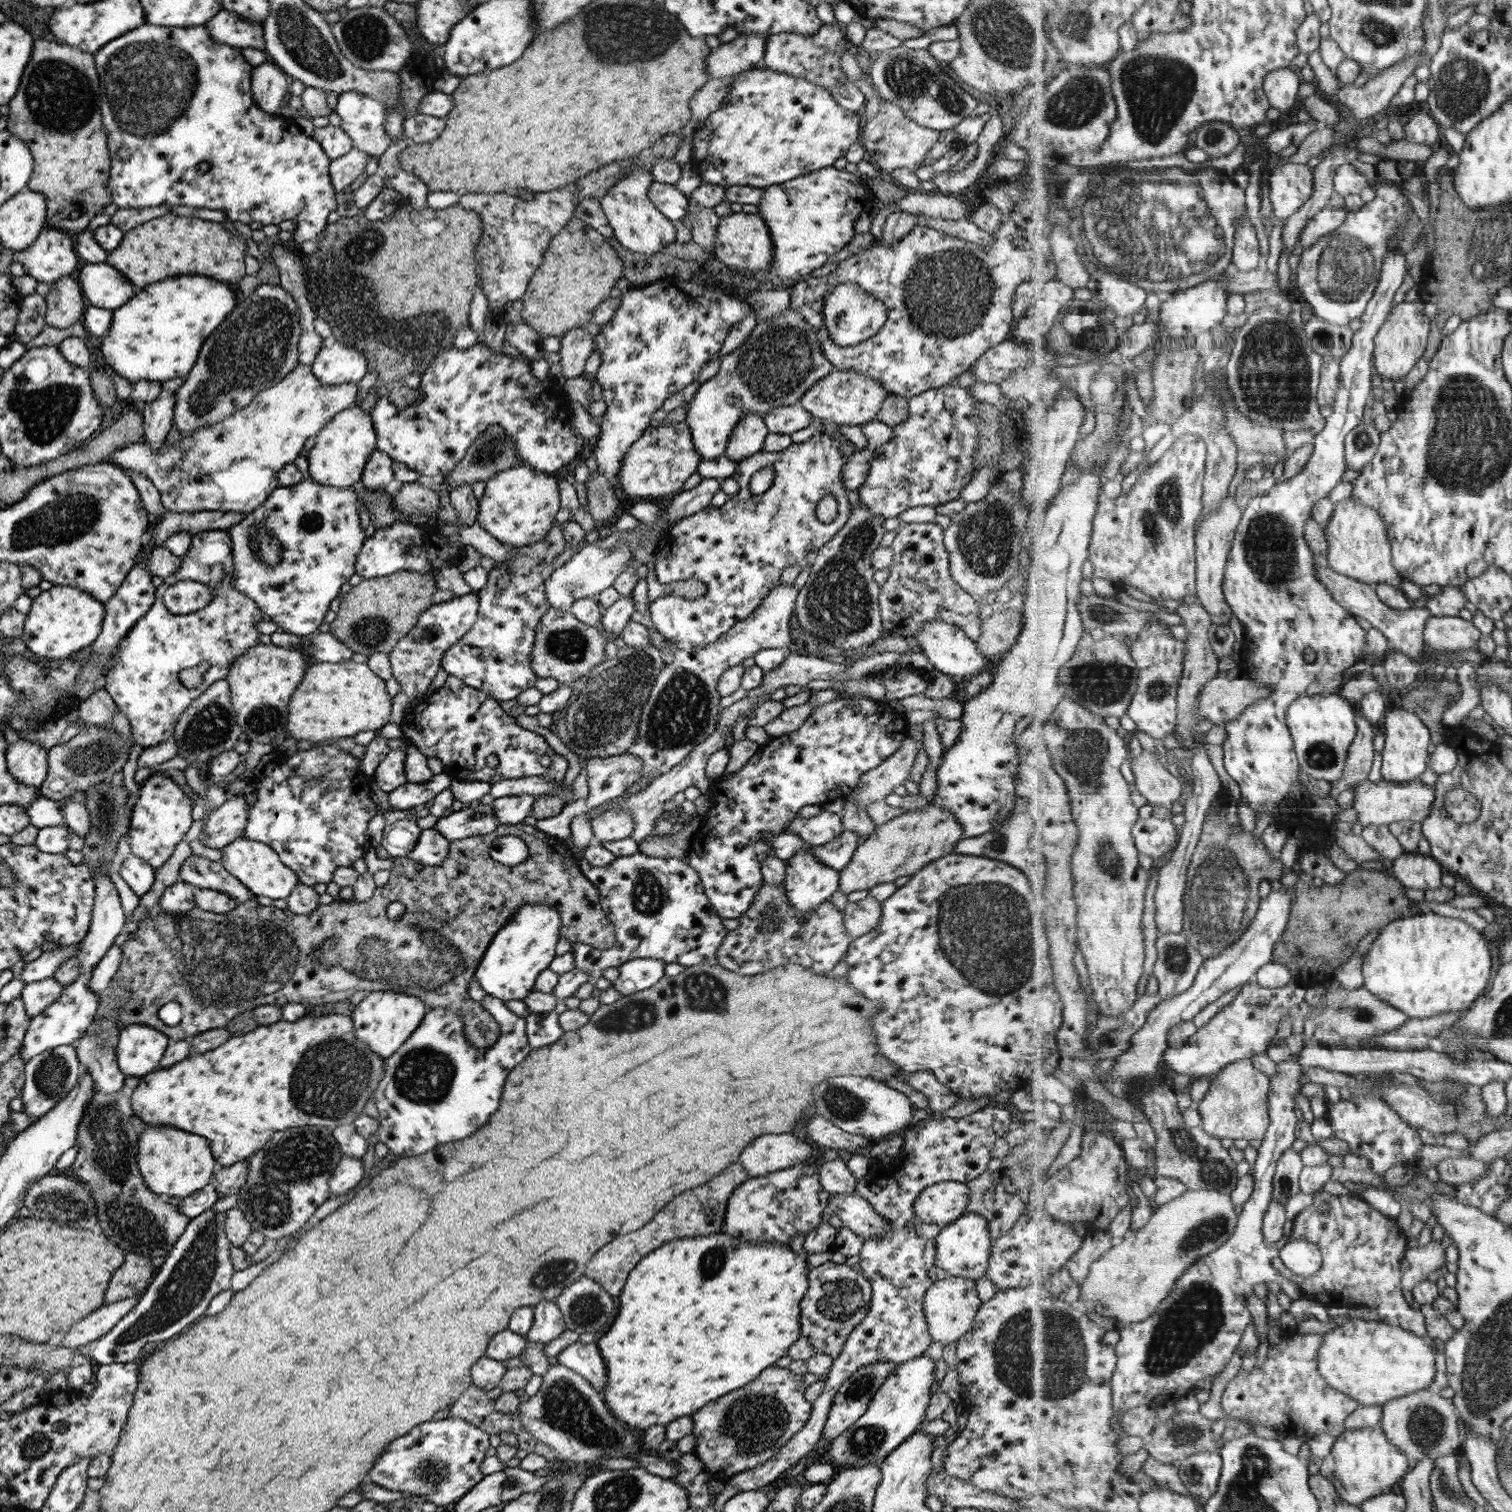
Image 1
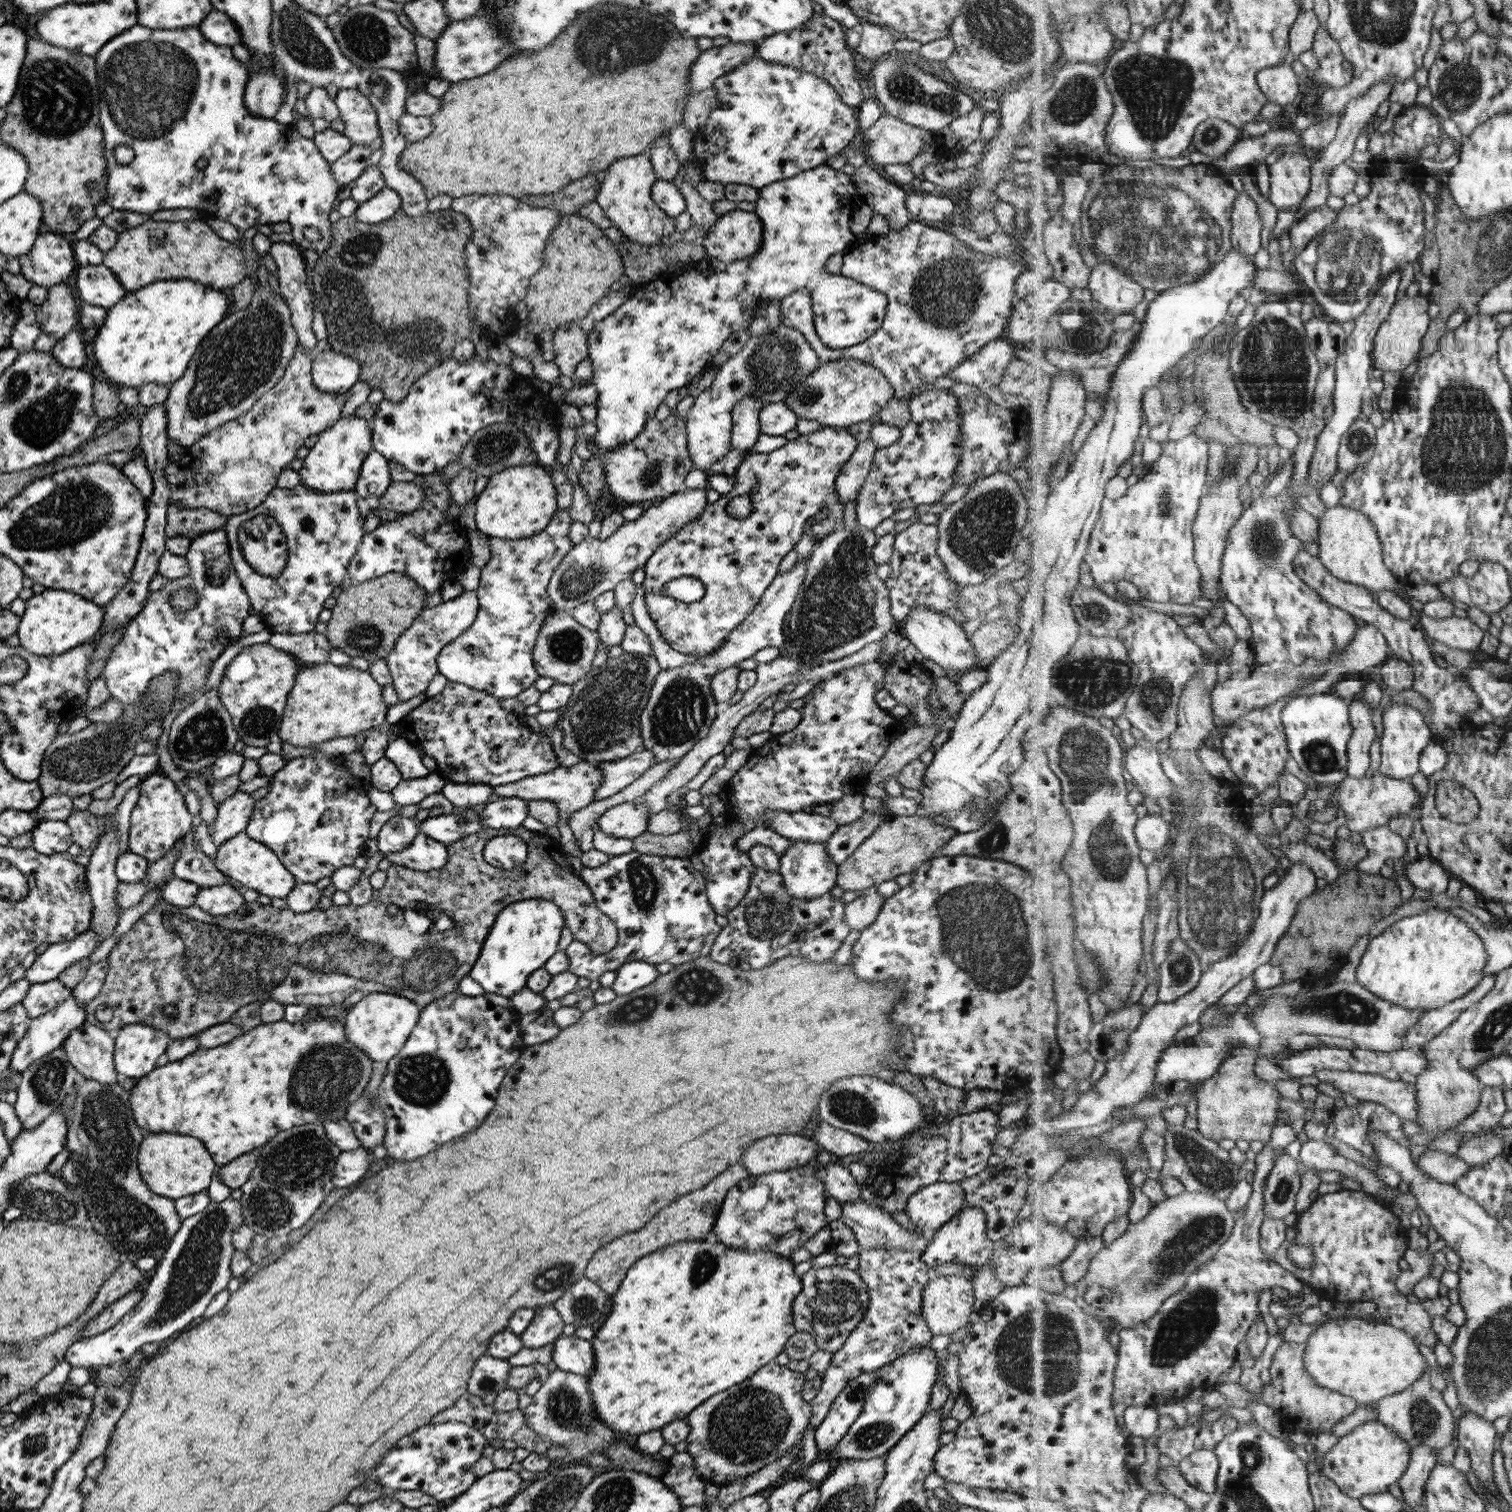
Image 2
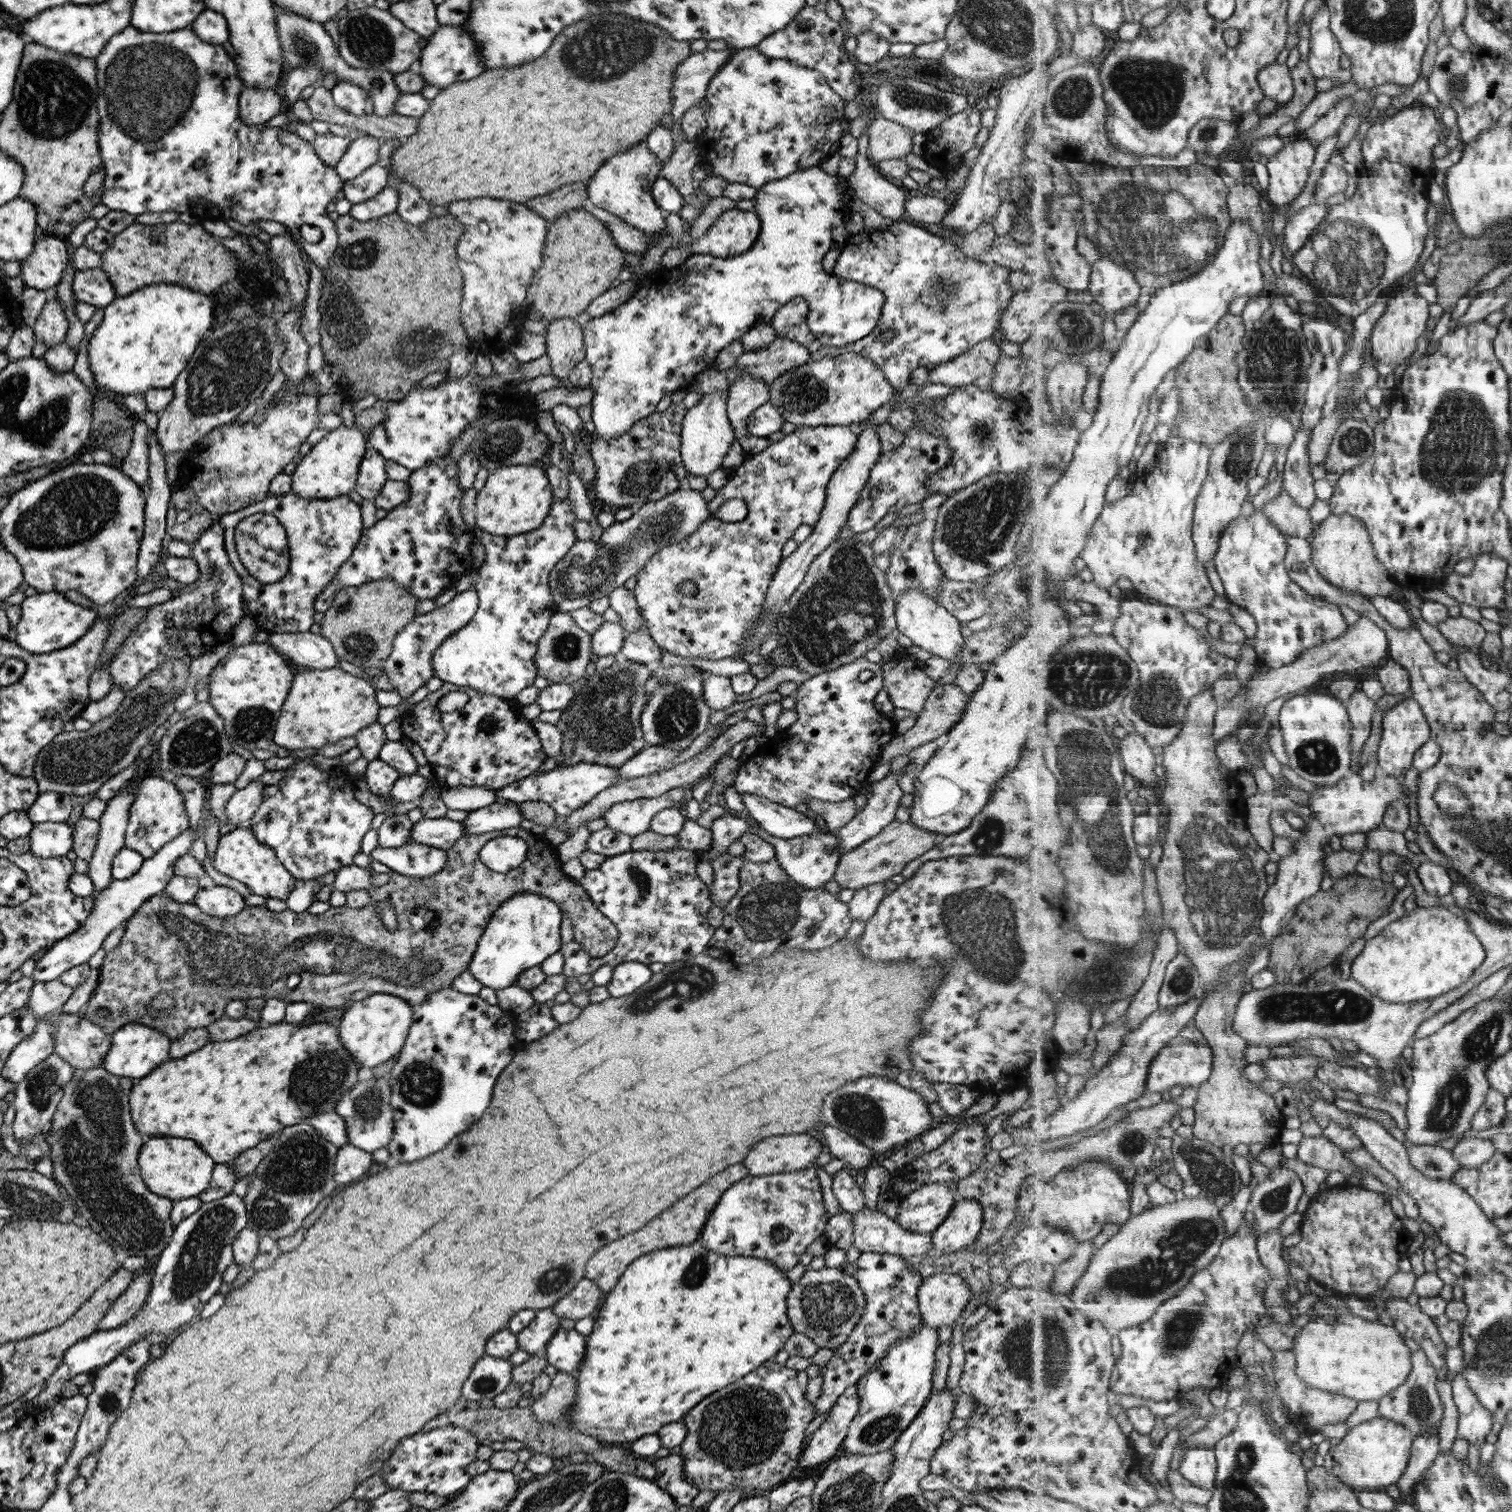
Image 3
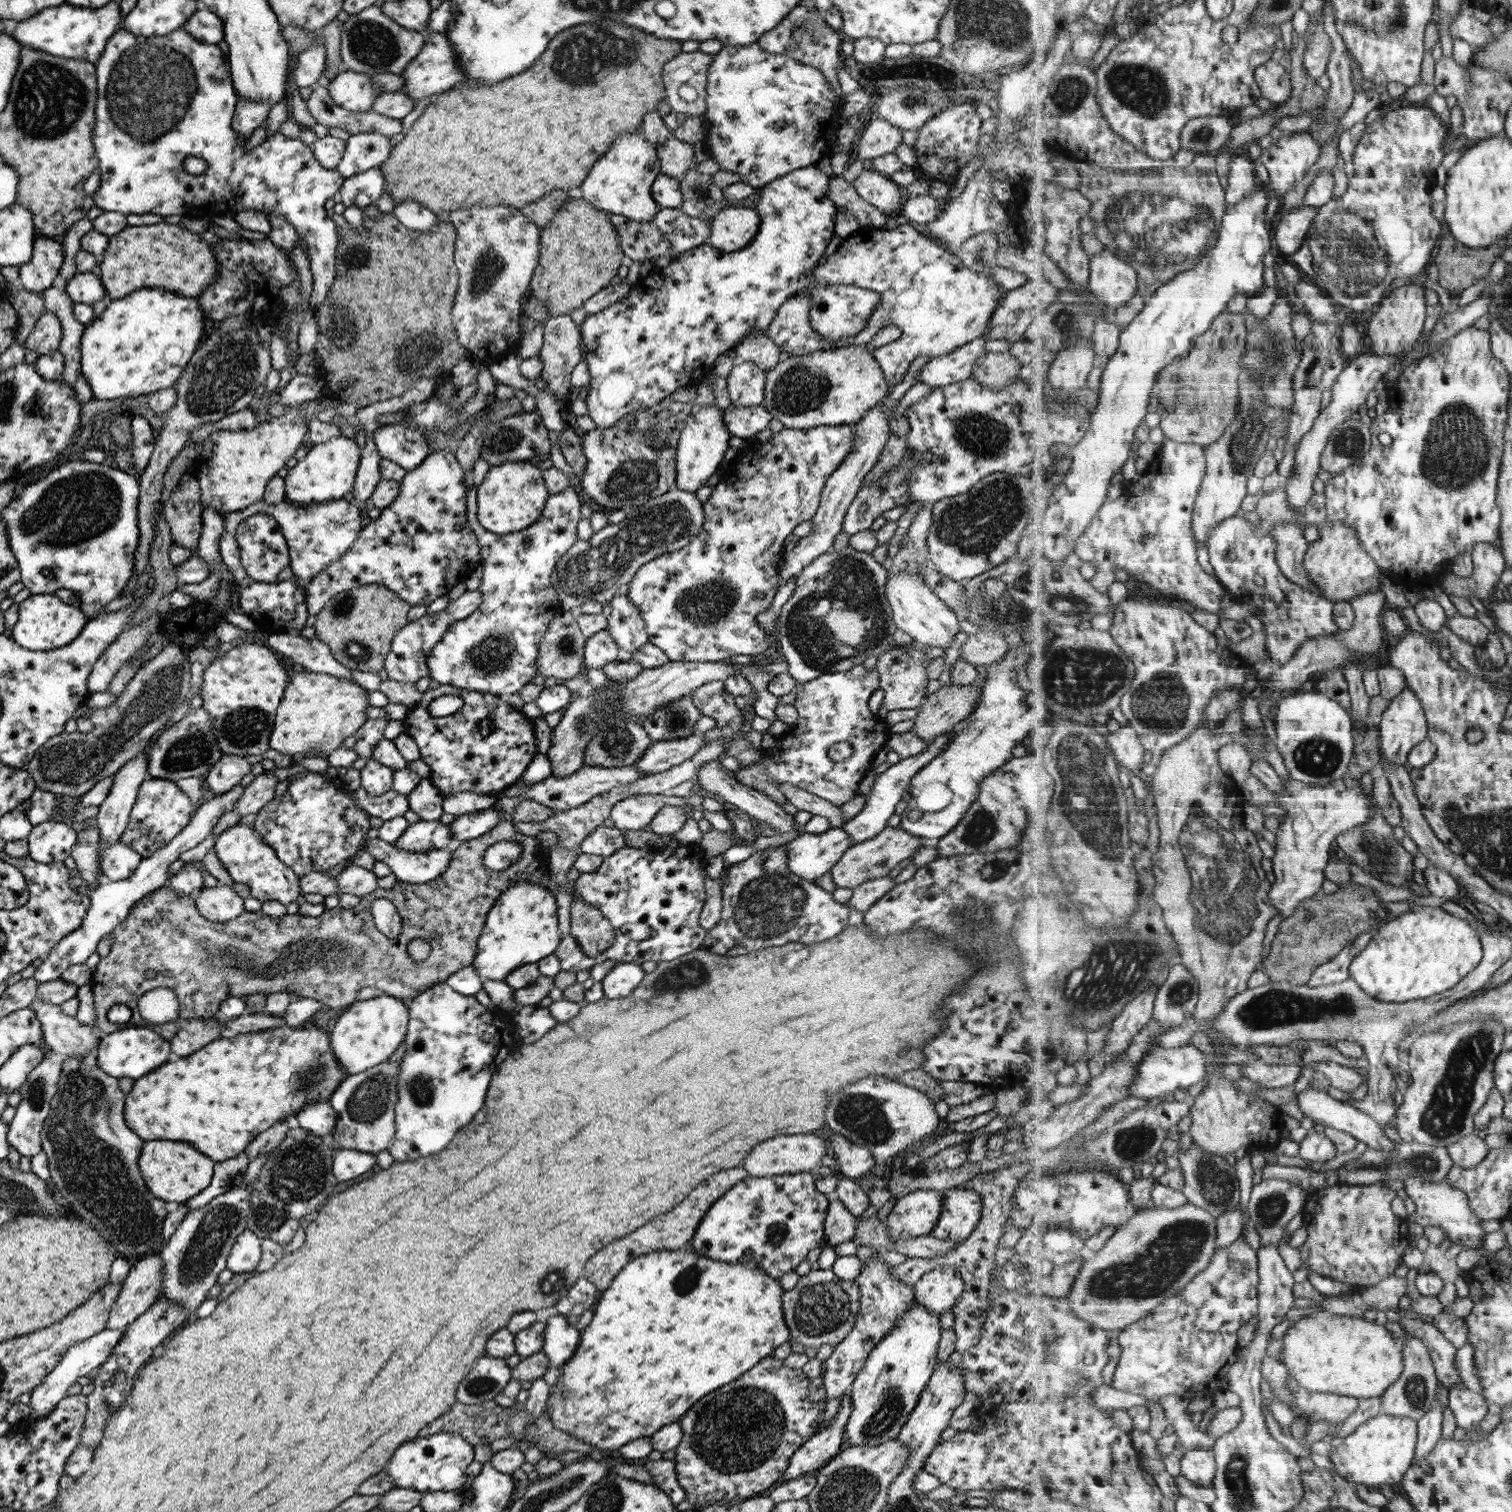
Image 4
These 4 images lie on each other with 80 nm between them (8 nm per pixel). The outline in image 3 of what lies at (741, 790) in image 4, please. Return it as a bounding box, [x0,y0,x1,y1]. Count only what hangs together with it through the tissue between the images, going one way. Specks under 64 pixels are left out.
[739,793,828,839]

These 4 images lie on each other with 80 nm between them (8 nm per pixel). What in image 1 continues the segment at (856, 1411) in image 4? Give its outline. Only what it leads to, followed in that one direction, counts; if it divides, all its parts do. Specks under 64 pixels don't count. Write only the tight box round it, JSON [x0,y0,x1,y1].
[825,1355,936,1470]

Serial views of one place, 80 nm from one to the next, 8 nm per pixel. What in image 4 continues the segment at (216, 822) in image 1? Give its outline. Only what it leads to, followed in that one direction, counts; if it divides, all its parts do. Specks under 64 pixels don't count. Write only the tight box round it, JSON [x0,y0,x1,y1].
[234,770,277,817]

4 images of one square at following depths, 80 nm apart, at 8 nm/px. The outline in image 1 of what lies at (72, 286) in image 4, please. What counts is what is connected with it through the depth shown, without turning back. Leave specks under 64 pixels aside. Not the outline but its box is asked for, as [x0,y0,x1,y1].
[75,262,136,311]

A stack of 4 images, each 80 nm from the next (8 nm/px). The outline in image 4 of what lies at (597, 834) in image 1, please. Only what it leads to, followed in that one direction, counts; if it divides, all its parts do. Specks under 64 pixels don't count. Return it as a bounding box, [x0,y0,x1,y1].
[609,795,687,831]

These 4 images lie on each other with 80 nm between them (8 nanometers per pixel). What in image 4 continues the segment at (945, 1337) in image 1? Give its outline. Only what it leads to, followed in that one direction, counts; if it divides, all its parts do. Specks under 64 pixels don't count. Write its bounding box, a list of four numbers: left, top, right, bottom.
[912,1266,963,1316]

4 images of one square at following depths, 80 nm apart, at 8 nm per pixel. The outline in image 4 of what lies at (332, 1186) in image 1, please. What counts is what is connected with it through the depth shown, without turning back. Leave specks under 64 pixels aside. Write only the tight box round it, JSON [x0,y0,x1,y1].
[331,1149,375,1182]

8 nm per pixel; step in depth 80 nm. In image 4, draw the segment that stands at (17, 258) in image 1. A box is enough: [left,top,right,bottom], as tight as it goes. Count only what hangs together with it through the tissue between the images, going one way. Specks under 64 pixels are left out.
[18,235,63,294]

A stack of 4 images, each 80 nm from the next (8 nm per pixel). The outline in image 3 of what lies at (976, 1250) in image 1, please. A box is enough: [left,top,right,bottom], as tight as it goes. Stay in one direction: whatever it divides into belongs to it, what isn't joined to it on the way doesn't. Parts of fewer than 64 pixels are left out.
[904,1198,982,1264]

